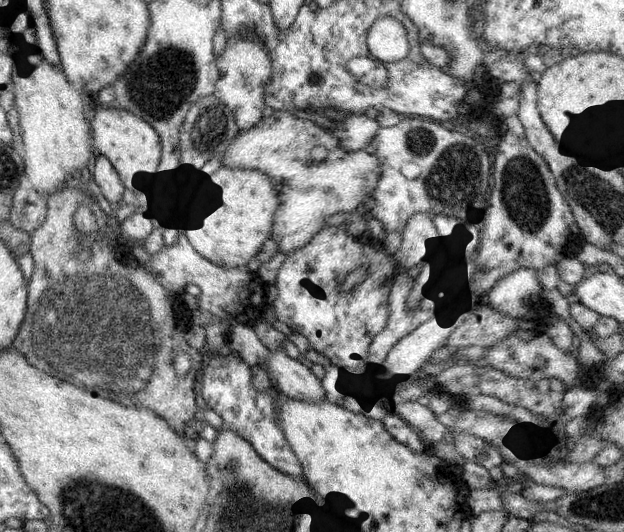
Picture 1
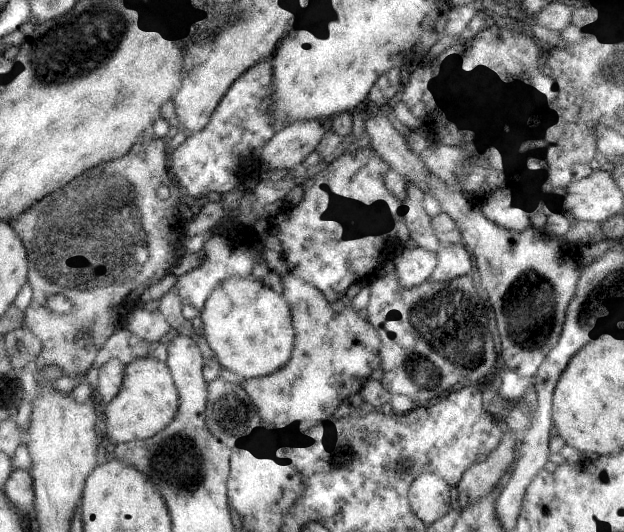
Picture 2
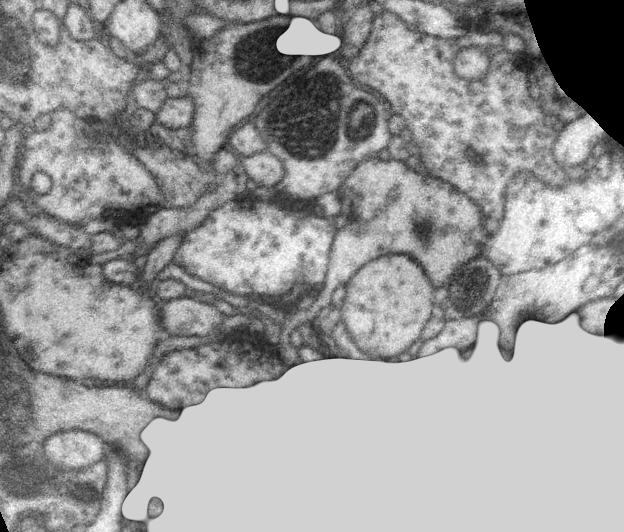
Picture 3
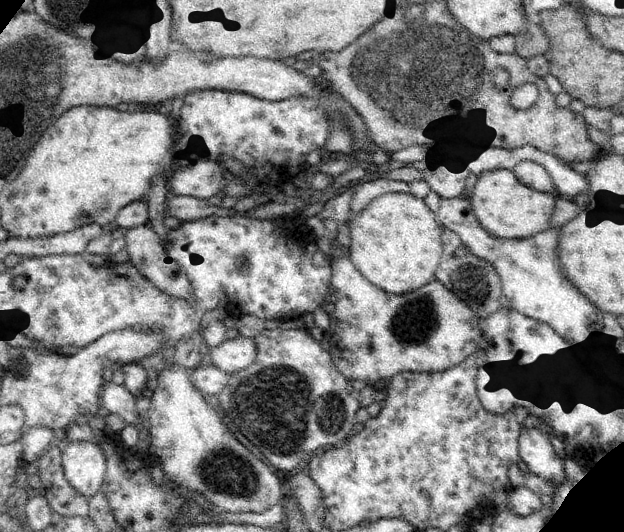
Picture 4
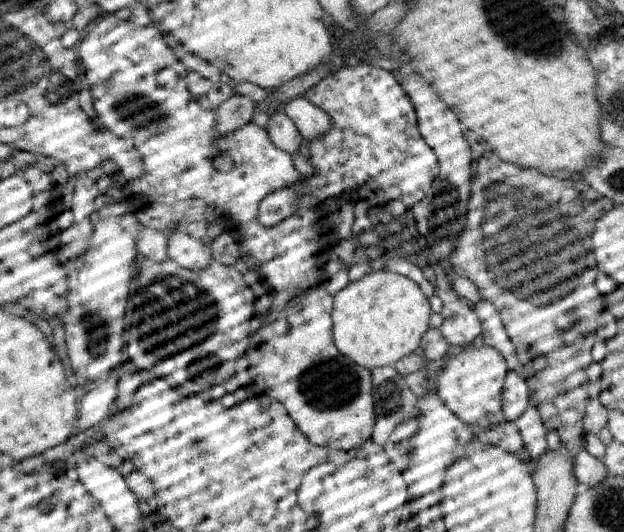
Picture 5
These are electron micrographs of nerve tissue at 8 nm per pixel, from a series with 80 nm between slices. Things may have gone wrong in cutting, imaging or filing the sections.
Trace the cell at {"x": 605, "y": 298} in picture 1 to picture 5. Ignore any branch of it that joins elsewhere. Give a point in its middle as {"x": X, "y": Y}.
{"x": 12, "y": 199}

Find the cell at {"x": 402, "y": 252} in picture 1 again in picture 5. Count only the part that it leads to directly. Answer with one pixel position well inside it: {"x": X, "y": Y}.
{"x": 183, "y": 248}

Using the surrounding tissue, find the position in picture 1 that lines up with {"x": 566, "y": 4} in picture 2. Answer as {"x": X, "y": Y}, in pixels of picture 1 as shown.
{"x": 593, "y": 488}

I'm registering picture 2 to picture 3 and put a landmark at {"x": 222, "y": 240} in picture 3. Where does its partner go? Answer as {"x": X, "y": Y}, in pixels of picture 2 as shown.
{"x": 367, "y": 192}

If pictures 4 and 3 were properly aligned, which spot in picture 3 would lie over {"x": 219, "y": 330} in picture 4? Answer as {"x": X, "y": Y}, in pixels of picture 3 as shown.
{"x": 236, "y": 184}

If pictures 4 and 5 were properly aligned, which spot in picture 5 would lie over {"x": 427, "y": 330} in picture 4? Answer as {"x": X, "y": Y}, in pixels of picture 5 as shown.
{"x": 328, "y": 398}

